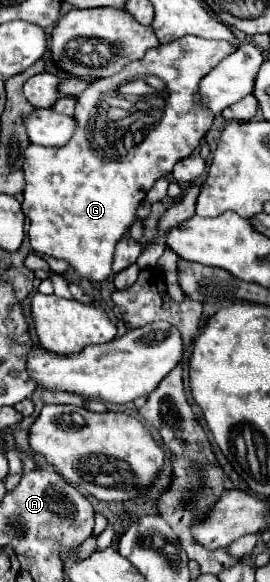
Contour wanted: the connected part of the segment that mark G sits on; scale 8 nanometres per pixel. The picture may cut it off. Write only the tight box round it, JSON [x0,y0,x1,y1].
[22,36,238,282]

